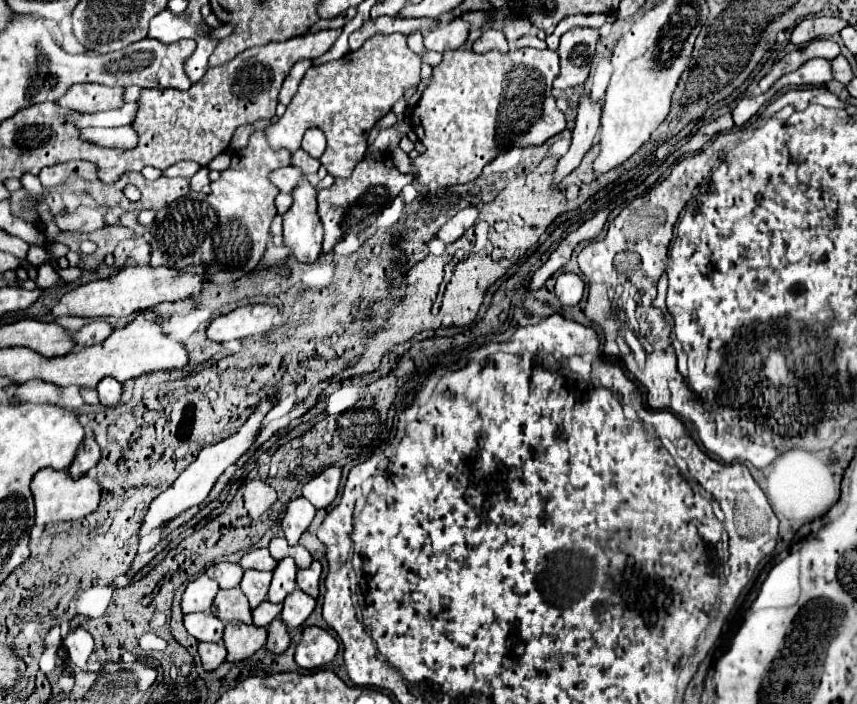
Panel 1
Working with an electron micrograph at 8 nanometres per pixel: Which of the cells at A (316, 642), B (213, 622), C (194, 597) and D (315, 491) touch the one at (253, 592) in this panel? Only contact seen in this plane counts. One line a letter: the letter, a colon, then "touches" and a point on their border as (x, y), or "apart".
A: apart
B: apart
C: apart
D: apart

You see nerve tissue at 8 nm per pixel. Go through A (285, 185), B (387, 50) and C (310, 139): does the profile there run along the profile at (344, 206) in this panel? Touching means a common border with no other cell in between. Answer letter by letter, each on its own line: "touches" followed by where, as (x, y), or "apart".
A: apart
B: touches (352, 170)
C: apart

